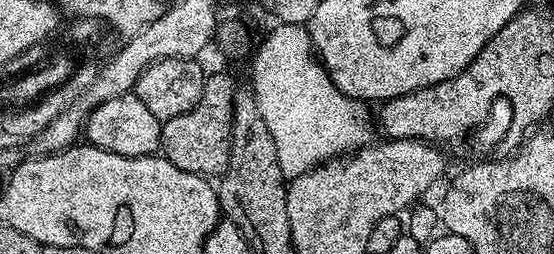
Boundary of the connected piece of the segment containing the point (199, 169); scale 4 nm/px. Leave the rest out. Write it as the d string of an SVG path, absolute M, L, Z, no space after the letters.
M220 71L217 75L209 74L204 80L202 97L198 97L198 105L194 105L192 111L182 113L182 117L163 120L160 129L160 151L164 158L178 165L178 169L186 173L205 177L223 175L230 161L234 97L237 90L238 84L226 72Z

